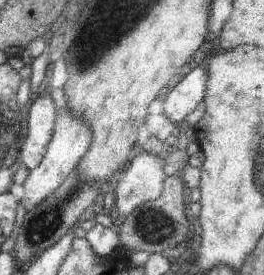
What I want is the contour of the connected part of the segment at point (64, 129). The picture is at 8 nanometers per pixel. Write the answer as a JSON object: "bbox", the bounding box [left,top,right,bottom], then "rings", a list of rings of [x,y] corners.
{"bbox":[20,89,92,211],"rings":[[[63,89],[53,90],[49,92],[54,100],[57,118],[54,126],[54,133],[47,152],[41,159],[39,166],[30,170],[28,177],[23,183],[24,196],[20,199],[23,208],[26,211],[33,210],[39,206],[48,196],[51,196],[69,174],[74,172],[74,168],[79,164],[83,155],[88,151],[89,143],[92,139],[92,132],[86,121],[75,117],[66,104],[65,91]]]}

